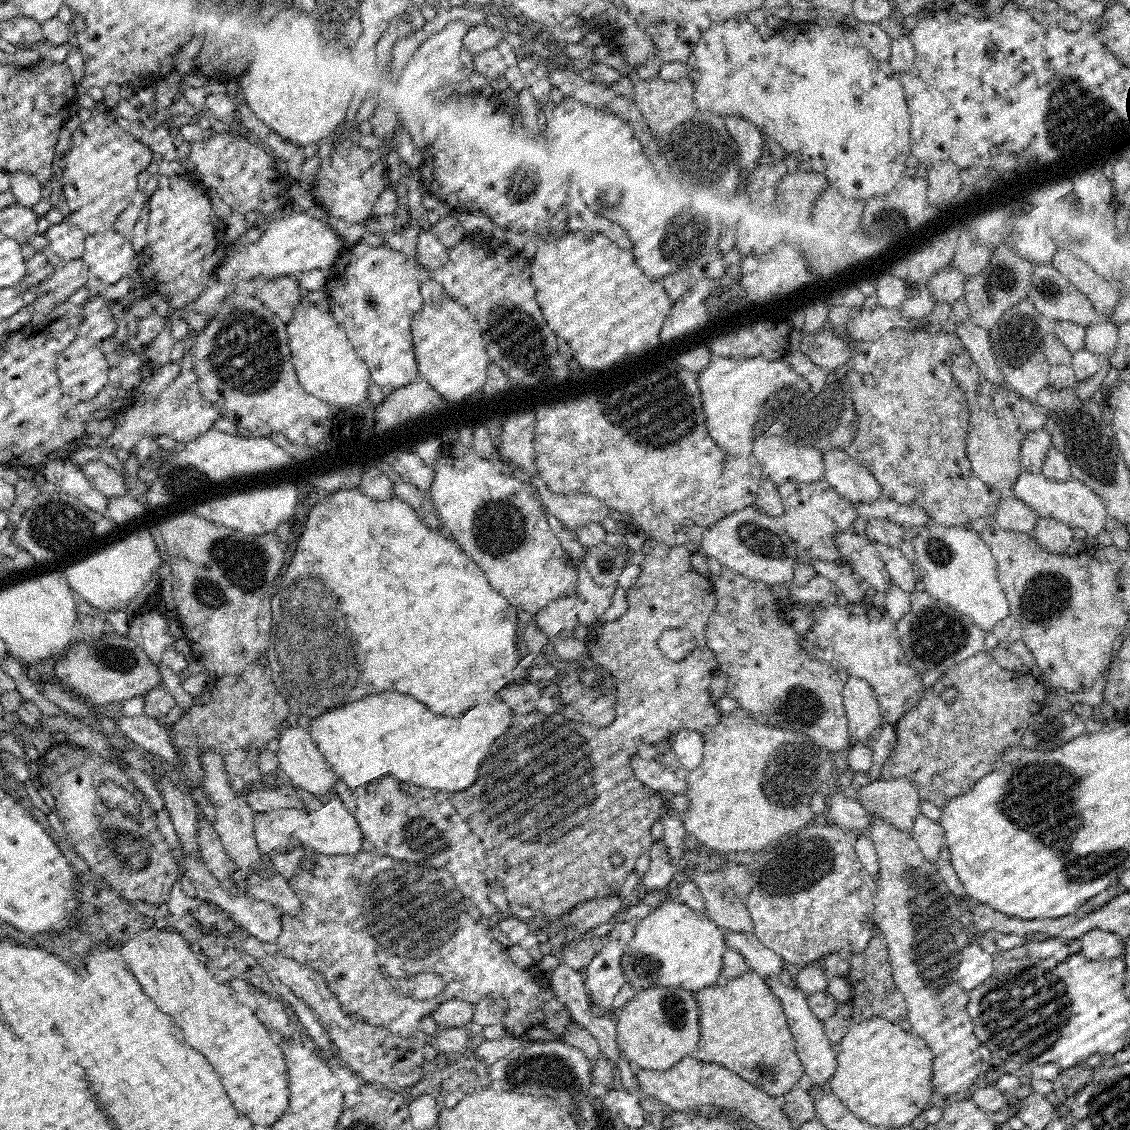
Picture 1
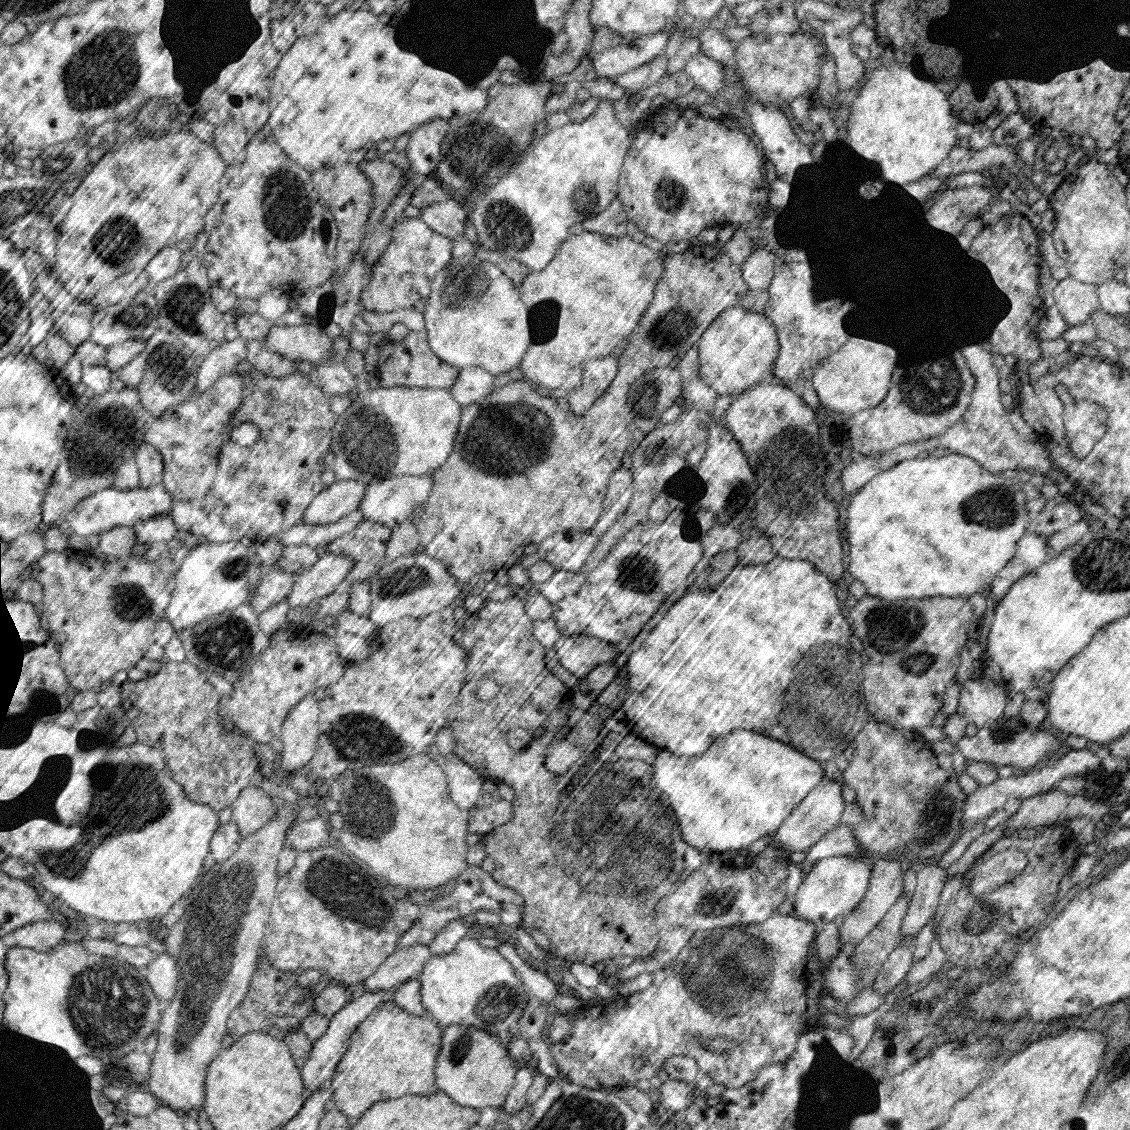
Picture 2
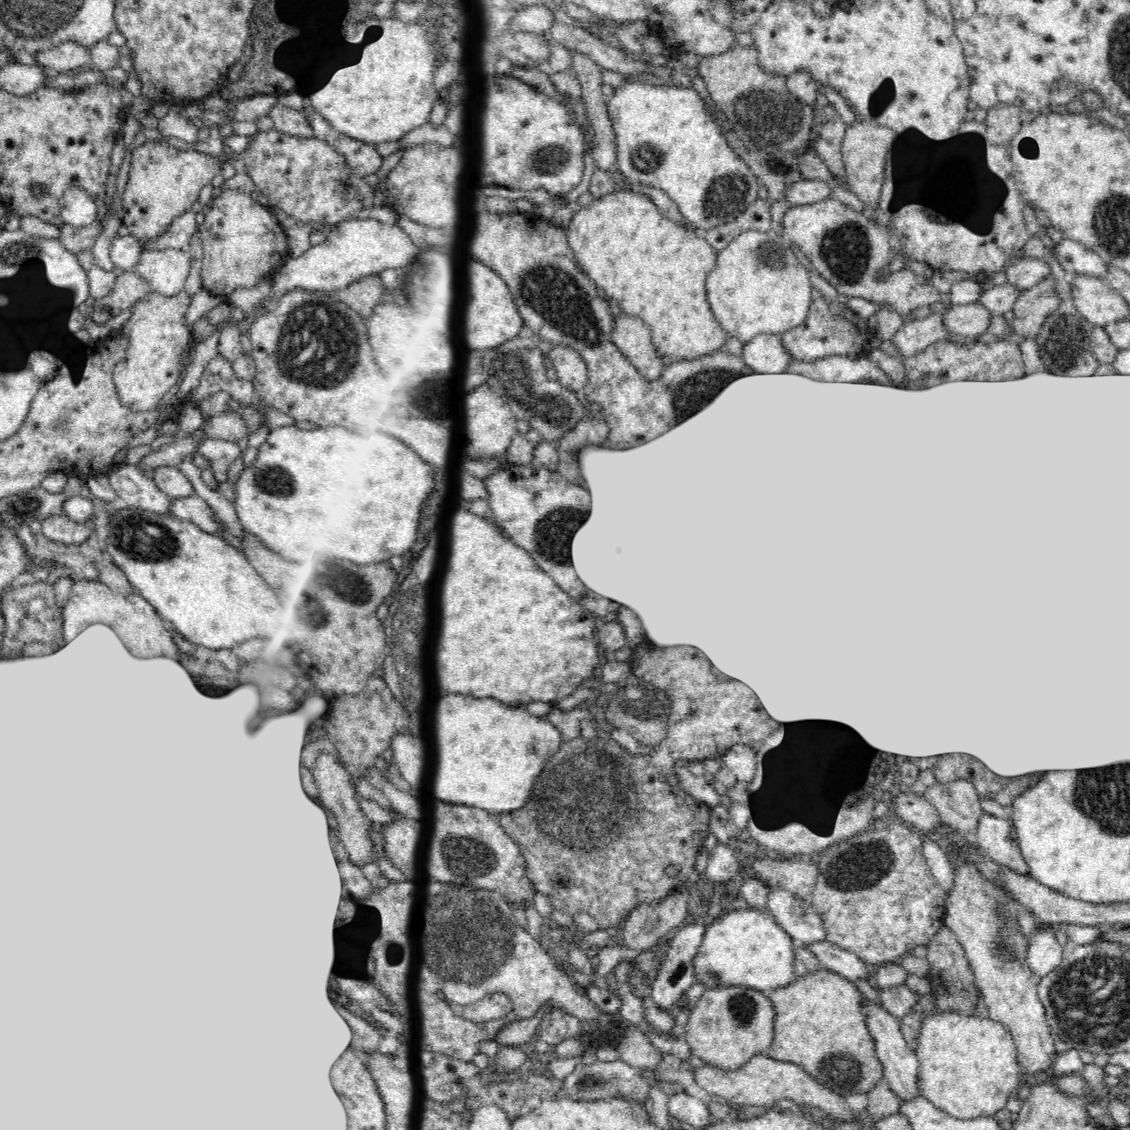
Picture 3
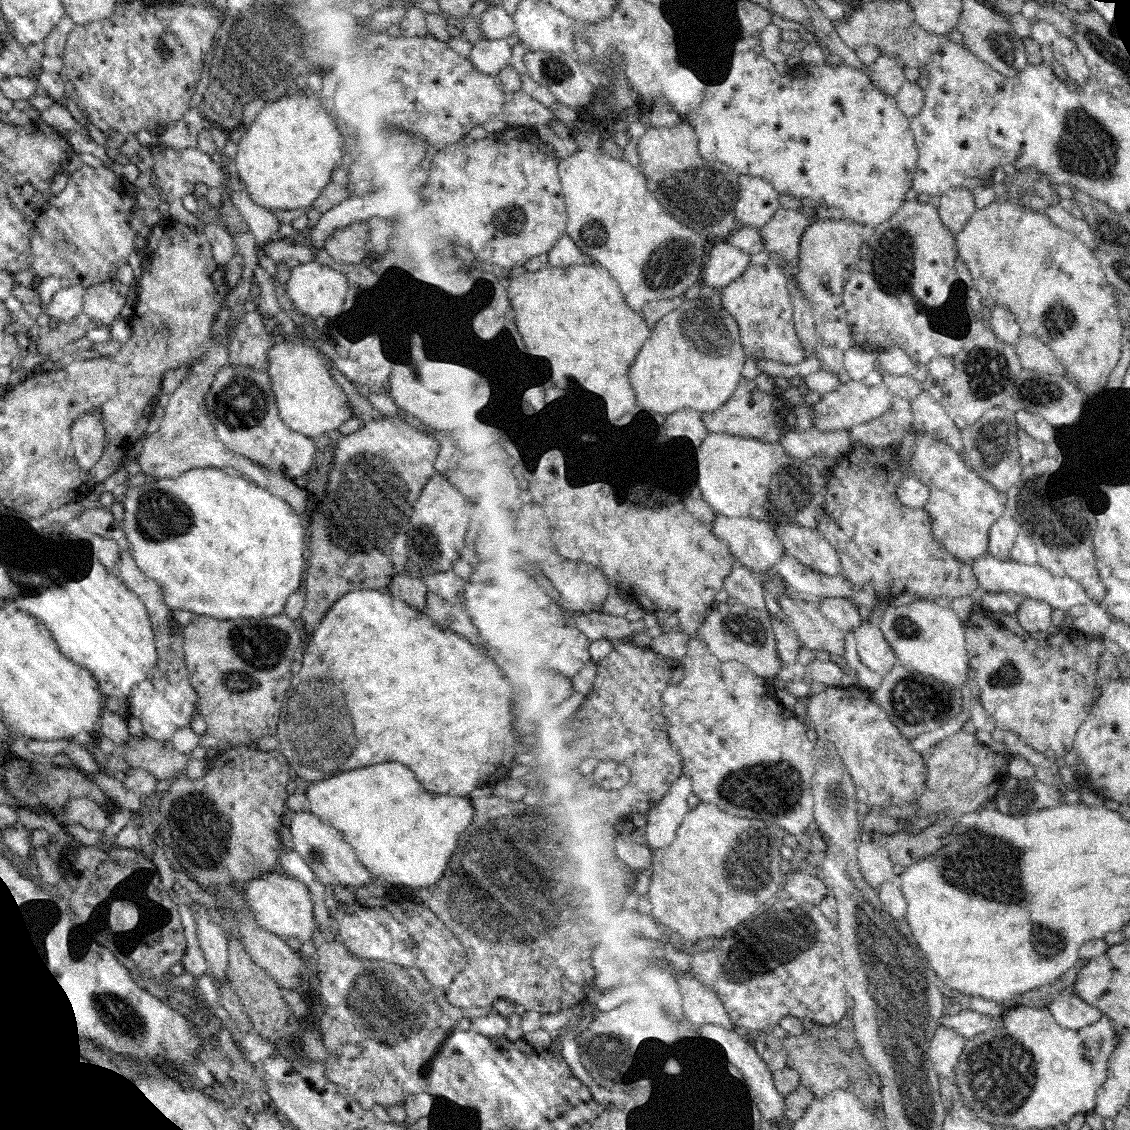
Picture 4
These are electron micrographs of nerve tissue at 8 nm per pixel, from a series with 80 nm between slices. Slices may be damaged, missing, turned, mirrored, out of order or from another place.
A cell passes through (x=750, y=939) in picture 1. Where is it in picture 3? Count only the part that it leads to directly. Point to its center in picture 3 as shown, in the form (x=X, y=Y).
(x=831, y=958)

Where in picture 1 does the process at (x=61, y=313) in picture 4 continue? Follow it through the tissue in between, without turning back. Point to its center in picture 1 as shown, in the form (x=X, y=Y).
(x=66, y=240)

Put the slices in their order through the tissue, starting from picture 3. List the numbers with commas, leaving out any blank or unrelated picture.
3, 1, 2, 4

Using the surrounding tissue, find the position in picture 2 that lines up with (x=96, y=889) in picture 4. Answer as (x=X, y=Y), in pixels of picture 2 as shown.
(x=1032, y=883)

